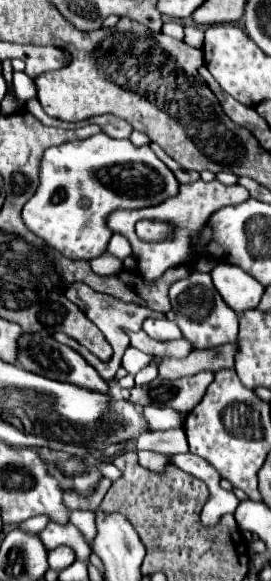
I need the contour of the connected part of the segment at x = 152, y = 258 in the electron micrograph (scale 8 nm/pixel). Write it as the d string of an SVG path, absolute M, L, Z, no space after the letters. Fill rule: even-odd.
M196 181L196 183L188 183L188 185L182 185L180 187L180 193L166 199L162 205L156 205L156 207L150 207L150 209L138 209L138 211L114 211L110 217L108 217L108 225L114 233L120 233L124 235L130 245L132 245L132 251L134 255L140 257L140 267L138 271L144 273L144 277L148 281L154 281L158 279L166 269L170 267L178 267L178 265L196 265L196 271L202 271L202 273L210 273L214 267L216 267L216 259L210 259L210 257L204 257L200 255L194 247L198 245L200 241L200 235L202 235L202 229L204 225L208 223L210 215L222 207L228 207L228 205L238 205L242 201L246 201L250 195L248 195L248 189L244 189L242 185L234 185L234 187L226 187L222 185L220 181L212 181L212 183L206 183L206 181ZM140 219L152 219L152 221L166 221L166 223L172 223L175 229L174 234L170 239L158 243L147 243L142 241L136 231L134 231L134 225L140 221Z

